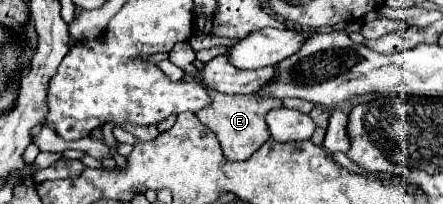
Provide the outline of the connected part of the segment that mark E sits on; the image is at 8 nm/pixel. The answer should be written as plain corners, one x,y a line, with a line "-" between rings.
210,91
212,95
212,105
206,107
204,111
198,111
196,117
218,137
224,157
230,161
244,161
248,159
262,143
270,139
270,131
266,125
266,113
272,109
280,109
282,101
280,99
258,99
256,95
224,95

